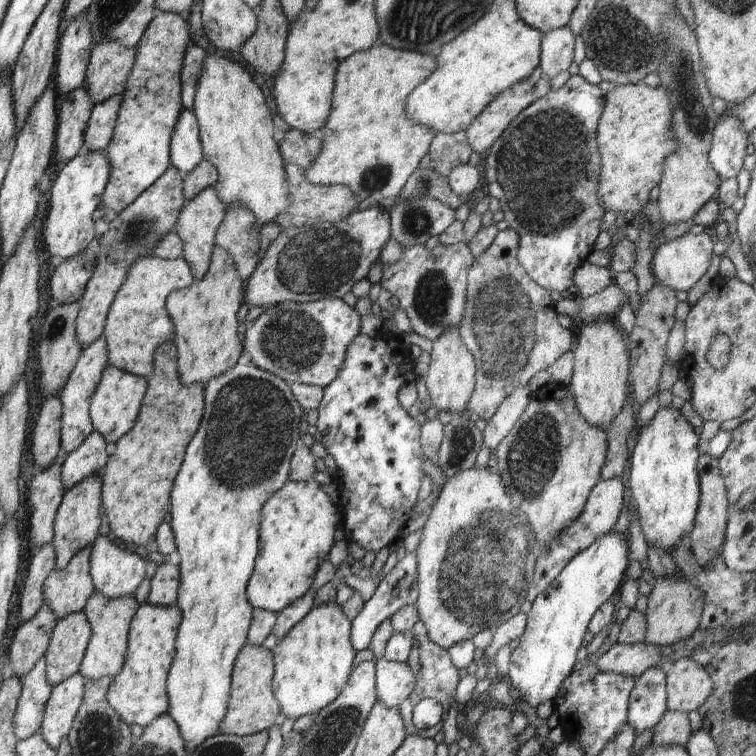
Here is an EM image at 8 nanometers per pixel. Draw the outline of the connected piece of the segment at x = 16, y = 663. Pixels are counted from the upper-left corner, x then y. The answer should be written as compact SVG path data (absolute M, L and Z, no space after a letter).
M42 603L36 616L17 628L10 645L10 665L7 673L22 680L34 665L45 658L45 652L57 623L52 609Z

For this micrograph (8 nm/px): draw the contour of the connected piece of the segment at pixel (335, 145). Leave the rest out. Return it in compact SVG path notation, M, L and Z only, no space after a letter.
M380 45L355 52L340 61L335 72L335 87L328 118L321 138L319 155L304 171L305 179L315 185L340 185L348 187L358 200L374 198L380 202L385 198L398 197L406 186L410 175L416 171L420 160L426 156L436 131L411 123L405 115L407 96L436 68L434 56L416 51L403 51Z

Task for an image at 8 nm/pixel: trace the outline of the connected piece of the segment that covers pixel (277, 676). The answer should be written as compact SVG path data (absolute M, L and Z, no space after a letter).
M334 601L313 605L272 649L275 692L280 713L298 719L328 706L346 686L354 662L355 650L350 642L351 621Z

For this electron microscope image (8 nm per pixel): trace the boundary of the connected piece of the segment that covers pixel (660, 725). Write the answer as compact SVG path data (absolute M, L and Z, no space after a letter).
M666 709L653 728L653 741L657 745L680 745L684 747L691 735L688 714Z

